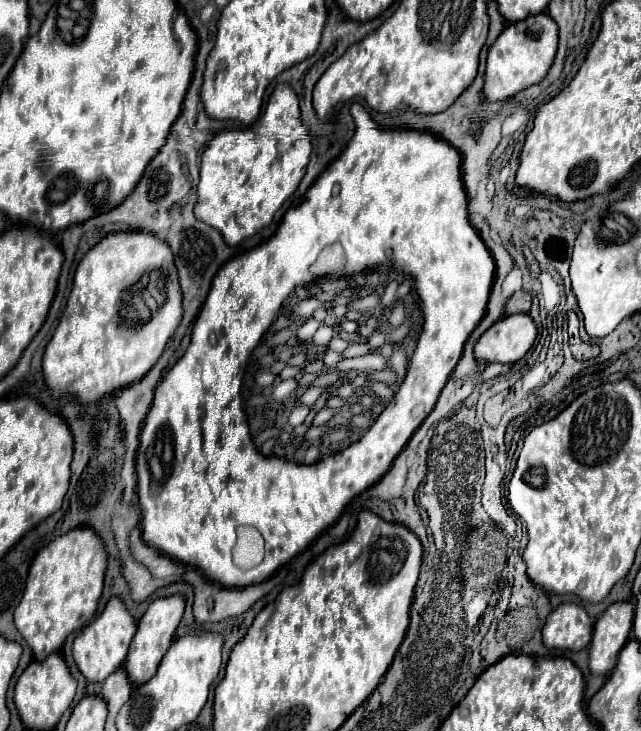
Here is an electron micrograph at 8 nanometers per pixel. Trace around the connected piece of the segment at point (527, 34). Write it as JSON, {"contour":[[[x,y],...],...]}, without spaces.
{"contour":[[[538,13],[538,15],[530,15],[524,21],[510,23],[494,41],[494,45],[488,49],[484,87],[480,91],[482,99],[506,101],[516,93],[524,91],[526,87],[540,83],[554,61],[556,47],[558,47],[558,27],[550,15]]]}

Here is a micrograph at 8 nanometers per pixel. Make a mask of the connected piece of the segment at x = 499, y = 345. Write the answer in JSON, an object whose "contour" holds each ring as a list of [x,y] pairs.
{"contour":[[[516,313],[498,319],[474,345],[474,357],[484,363],[512,365],[526,355],[536,339],[536,325],[530,315]]]}

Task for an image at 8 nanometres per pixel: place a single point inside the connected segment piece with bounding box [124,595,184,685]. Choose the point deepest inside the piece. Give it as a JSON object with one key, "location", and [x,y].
{"location":[156,628]}

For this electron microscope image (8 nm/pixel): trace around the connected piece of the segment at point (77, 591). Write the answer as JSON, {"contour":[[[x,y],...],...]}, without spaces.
{"contour":[[[78,527],[48,543],[32,563],[24,597],[14,611],[14,623],[32,649],[34,659],[42,661],[52,651],[58,651],[72,631],[82,629],[94,617],[94,603],[98,603],[104,585],[106,549],[100,539],[94,539],[92,529]]]}

